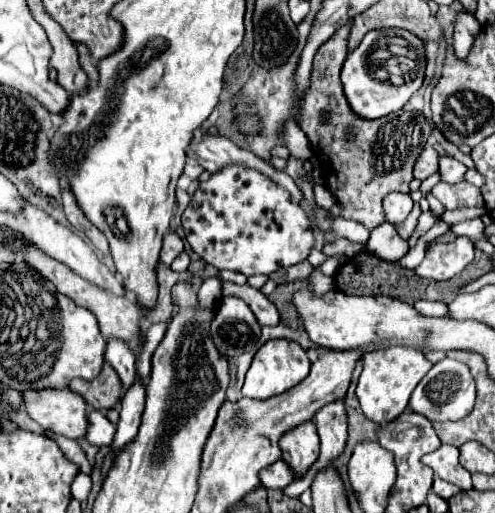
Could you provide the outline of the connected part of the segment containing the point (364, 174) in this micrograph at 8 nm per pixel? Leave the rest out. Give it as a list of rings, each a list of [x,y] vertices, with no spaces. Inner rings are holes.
[[[351,21],[339,27],[329,41],[325,41],[313,61],[311,87],[307,89],[301,105],[301,129],[309,137],[311,149],[321,163],[321,177],[325,187],[341,203],[341,217],[359,221],[369,231],[385,223],[383,197],[391,191],[409,193],[409,181],[413,179],[413,165],[421,155],[431,125],[421,111],[415,111],[409,103],[381,119],[365,121],[359,119],[347,105],[339,71],[347,57],[347,37],[351,31]],[[331,99],[337,101],[337,107],[331,107]],[[321,111],[329,111],[329,121],[321,123]]]

